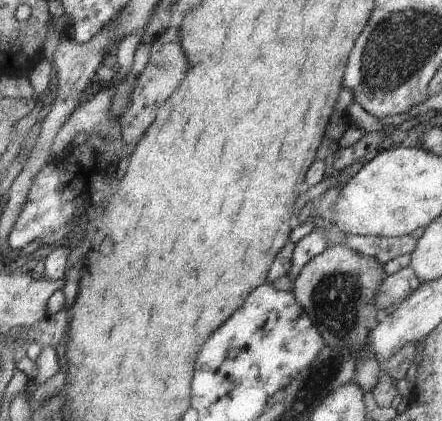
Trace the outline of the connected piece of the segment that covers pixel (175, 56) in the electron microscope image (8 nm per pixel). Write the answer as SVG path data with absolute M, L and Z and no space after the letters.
M175 25L167 28L164 34L158 36L158 38L151 44L152 49L150 58L146 68L142 71L142 74L138 77L138 82L135 85L134 91L129 99L129 105L120 113L120 125L123 129L123 135L129 143L137 145L141 141L141 137L145 135L145 131L153 125L153 121L157 119L157 113L161 109L161 105L167 103L167 99L173 95L173 91L181 85L181 81L187 77L187 71L189 71L189 65L187 65L187 57L181 49L182 37L179 35L181 31L179 25Z

